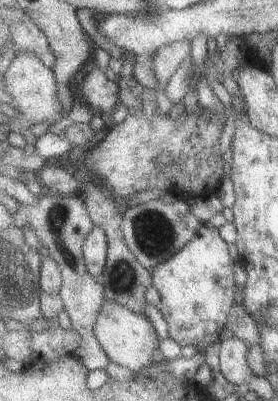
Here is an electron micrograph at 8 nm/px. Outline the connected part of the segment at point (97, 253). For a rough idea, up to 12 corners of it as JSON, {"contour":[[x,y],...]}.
{"contour":[[95,225],[83,244],[88,272],[100,279],[109,260],[109,239]]}

